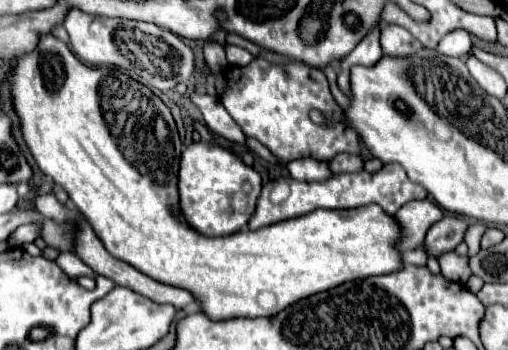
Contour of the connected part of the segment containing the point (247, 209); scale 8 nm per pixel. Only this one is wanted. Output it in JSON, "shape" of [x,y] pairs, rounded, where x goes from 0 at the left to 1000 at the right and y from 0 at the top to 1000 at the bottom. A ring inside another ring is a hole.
{"shape":[[[380,406],[364,423],[352,480],[352,589],[364,629],[396,669],[447,674],[478,657],[506,589],[514,503],[463,434],[423,406]],[[490,526],[490,549],[482,549]]]}

